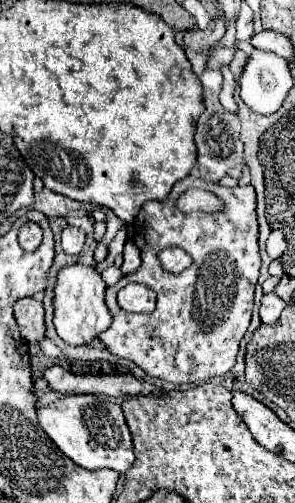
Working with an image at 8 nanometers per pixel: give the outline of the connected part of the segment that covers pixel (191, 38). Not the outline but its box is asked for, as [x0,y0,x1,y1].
[183,21,225,53]

